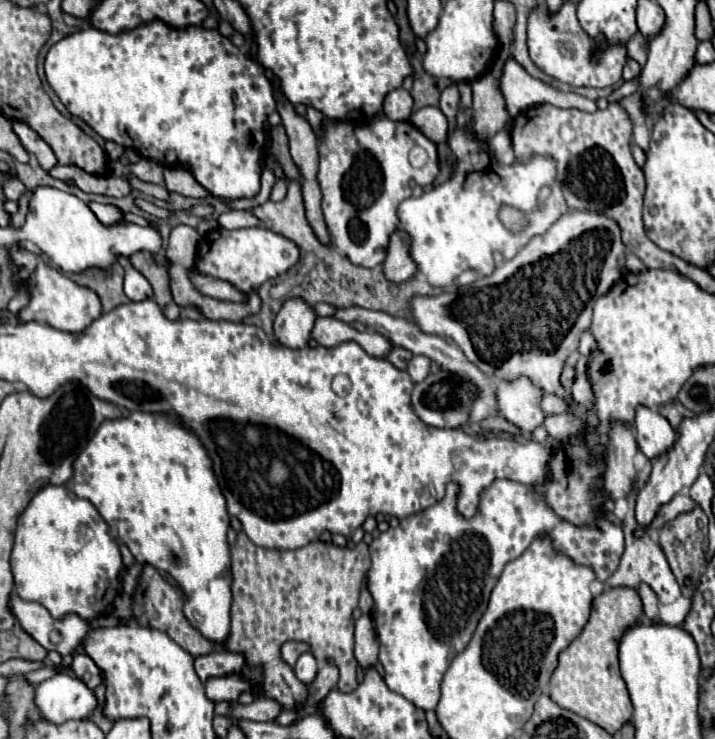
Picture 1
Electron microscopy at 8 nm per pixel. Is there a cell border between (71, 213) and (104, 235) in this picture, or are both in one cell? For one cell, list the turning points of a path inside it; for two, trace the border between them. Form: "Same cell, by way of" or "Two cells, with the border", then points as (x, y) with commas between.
Same cell, by way of (87, 230)

